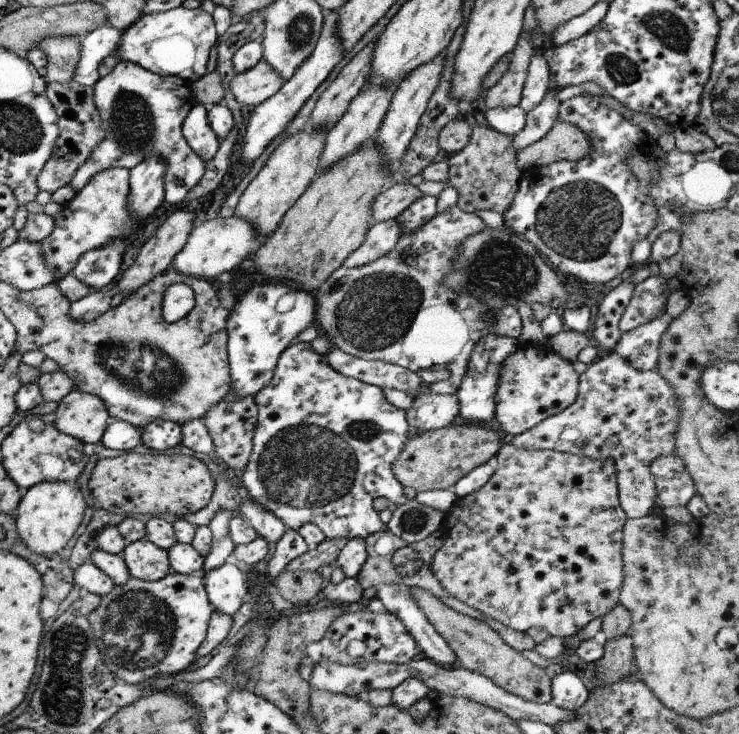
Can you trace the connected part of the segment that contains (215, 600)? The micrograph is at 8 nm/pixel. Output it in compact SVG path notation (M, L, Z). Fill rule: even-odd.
M231 561L202 575L202 583L205 596L215 611L229 616L243 604L241 598L249 588L246 574Z

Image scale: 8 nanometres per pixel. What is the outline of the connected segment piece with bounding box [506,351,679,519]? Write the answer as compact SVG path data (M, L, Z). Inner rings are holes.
M611 351L600 354L578 376L577 396L567 408L506 440L525 450L556 450L593 460L612 460L619 506L627 519L634 519L649 514L655 505L649 466L655 458L674 454L677 416L679 402L655 369L639 372ZM607 436L619 436L617 444L609 446Z

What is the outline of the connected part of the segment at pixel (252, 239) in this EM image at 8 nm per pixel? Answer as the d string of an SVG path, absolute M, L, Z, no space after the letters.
M216 216L189 231L187 242L175 254L170 267L176 273L205 279L208 282L224 278L235 266L241 266L241 260L250 258L265 239L265 236L257 236L257 230L253 230L253 226L239 216Z

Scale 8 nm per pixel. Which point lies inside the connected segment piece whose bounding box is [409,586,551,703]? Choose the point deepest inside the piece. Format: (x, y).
(479, 649)

